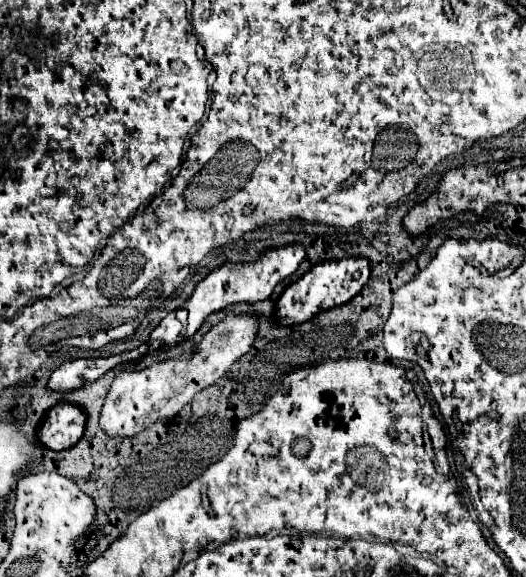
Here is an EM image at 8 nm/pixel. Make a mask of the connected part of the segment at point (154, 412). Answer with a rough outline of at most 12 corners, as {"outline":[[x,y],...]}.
{"outline":[[227,315],[181,373],[173,359],[117,373],[103,433],[173,419],[251,349],[257,315]]}

